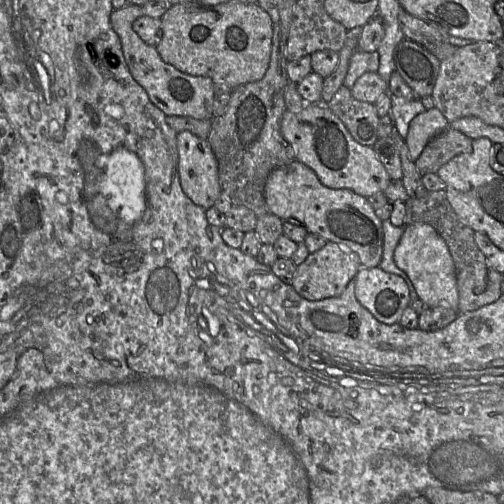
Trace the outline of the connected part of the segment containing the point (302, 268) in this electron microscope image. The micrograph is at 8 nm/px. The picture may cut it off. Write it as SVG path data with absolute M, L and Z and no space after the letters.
M328 241L320 250L310 253L306 260L297 266L292 286L307 300L316 301L342 294L348 283L354 279L362 267L356 252Z

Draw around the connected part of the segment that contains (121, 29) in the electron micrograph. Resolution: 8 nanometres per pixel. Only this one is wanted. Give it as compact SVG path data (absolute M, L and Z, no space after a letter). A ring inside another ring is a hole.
M129 4L119 10L113 10L110 23L120 38L122 51L133 79L147 92L151 102L166 116L192 117L198 120L212 120L213 81L209 77L192 76L183 73L164 62L156 47L146 44L133 30L133 22L144 15L142 6Z

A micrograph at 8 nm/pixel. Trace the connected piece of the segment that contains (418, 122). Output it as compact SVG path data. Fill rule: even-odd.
M436 107L415 116L405 138L410 159L415 162L428 142L447 128L449 122Z

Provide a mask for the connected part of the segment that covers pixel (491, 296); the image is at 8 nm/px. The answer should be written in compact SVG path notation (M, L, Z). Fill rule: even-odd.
M445 190L428 191L423 197L409 198L405 201L405 224L426 223L436 229L445 240L455 265L457 288L459 293L458 313L466 313L477 310L482 306L495 302L501 295L502 274L496 271L487 261L474 239L474 230L465 225L456 215L450 205Z

